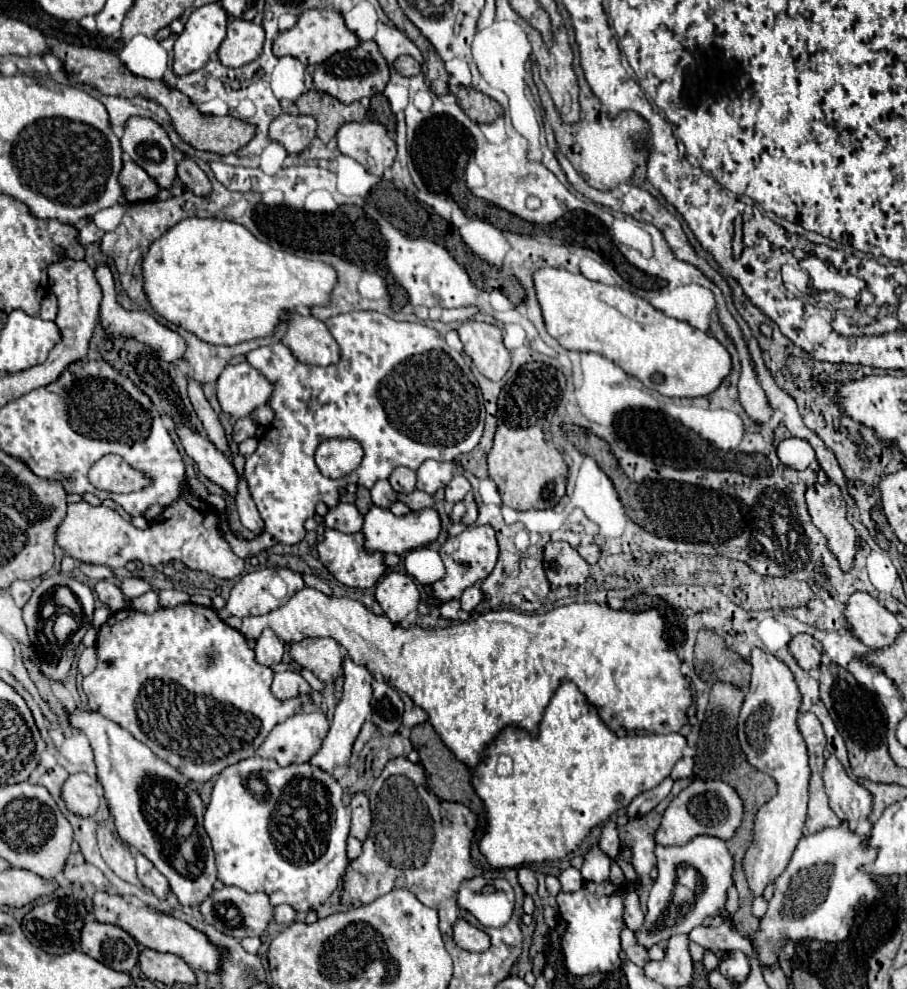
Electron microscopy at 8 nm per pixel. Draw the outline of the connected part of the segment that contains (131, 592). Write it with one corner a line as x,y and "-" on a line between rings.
127,578
127,580
121,584
121,590
123,590
123,594
125,594
127,600
133,600
135,596
141,596
141,594
153,590
153,586
151,586
149,582
141,580
141,578

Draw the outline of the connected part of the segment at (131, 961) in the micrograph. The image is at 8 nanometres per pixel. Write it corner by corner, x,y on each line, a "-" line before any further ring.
87,922
81,928
81,950
119,972
131,972
137,964
137,942
119,926

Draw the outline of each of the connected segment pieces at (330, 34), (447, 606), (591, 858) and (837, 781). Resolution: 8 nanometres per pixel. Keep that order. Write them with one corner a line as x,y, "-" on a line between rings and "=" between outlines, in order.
321,8
321,10
305,10
297,24
291,30
281,32
275,42
273,42
273,54
275,56
295,56
299,58
305,66
313,66
319,62
325,62
329,56
333,56
335,52
345,52
345,50
353,50
357,48
359,40
357,36
347,28
341,12
337,10
329,10
329,8
=
447,600
439,606
439,614
443,618
449,618
449,620
457,620
457,614
459,614
459,600
=
597,844
589,846
587,852
583,854
583,858
585,858
585,864
581,868
583,880
587,880
587,882
605,882
609,878
611,860
=
833,754
825,762
823,780
825,792
829,796
829,806
841,820
847,820
853,828
859,824
859,820
869,818
873,810
873,794
857,780
849,778
847,770

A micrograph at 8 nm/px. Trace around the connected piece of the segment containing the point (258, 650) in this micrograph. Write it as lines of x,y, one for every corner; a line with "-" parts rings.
265,628
263,634
257,638
255,646
255,658
263,666
273,666
279,664
285,652
285,644
277,638
277,634
271,628

